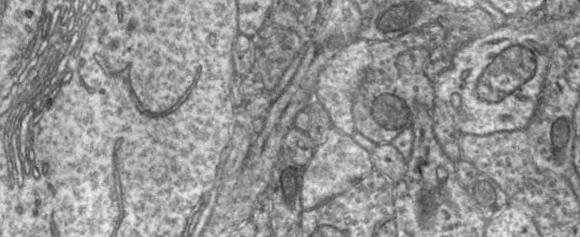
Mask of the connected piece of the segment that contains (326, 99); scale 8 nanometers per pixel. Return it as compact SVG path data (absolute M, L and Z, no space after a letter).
M358 38L338 52L318 77L315 99L329 114L333 127L350 137L356 132L352 111L354 97L365 78L371 61L370 42Z

